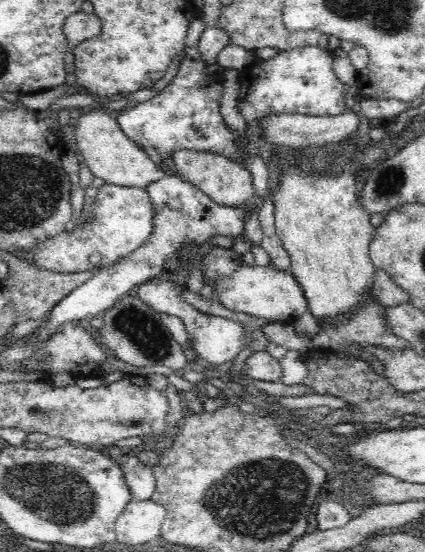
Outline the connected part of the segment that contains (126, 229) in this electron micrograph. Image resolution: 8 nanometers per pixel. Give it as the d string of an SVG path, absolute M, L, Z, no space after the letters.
M104 184L104 186L98 189L96 198L96 206L92 208L93 221L91 223L85 223L81 216L81 223L74 228L72 234L69 234L67 230L62 230L60 234L44 240L44 242L40 242L40 244L37 244L36 249L28 253L23 253L18 258L25 260L30 266L42 267L48 271L73 273L89 271L92 267L98 267L98 270L104 267L110 267L110 264L120 262L122 258L141 248L144 242L150 238L152 228L154 228L154 205L152 205L147 190L139 187Z

